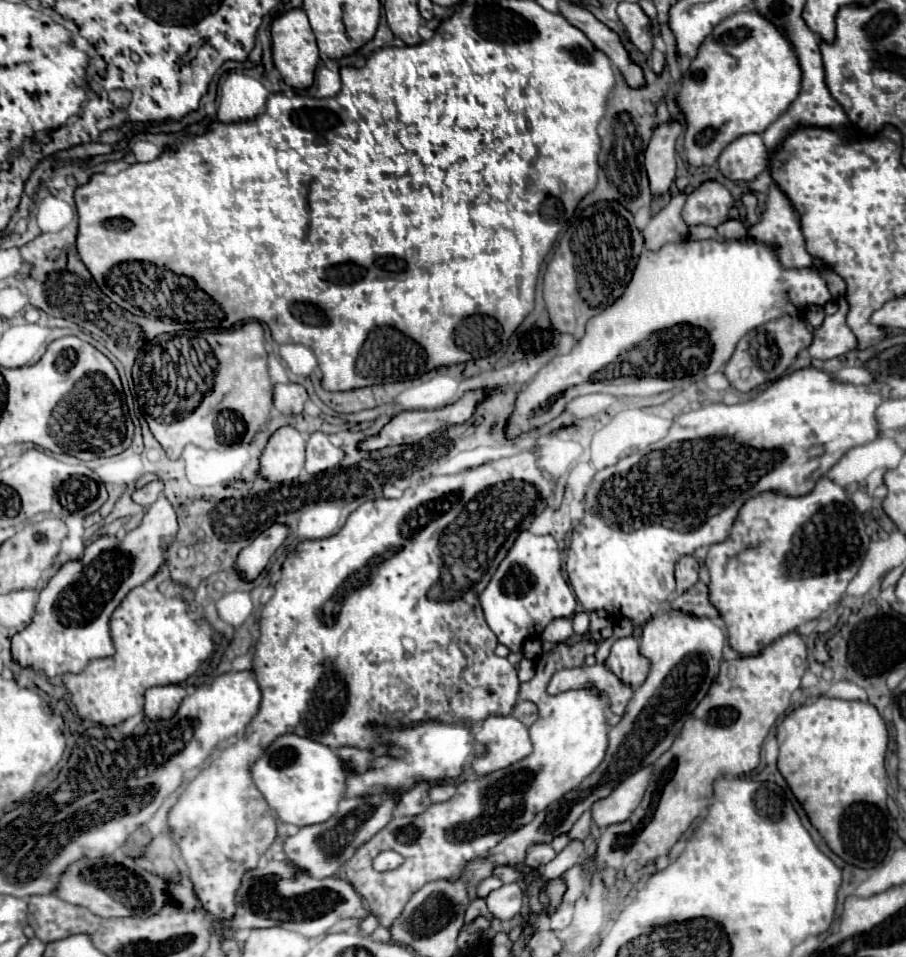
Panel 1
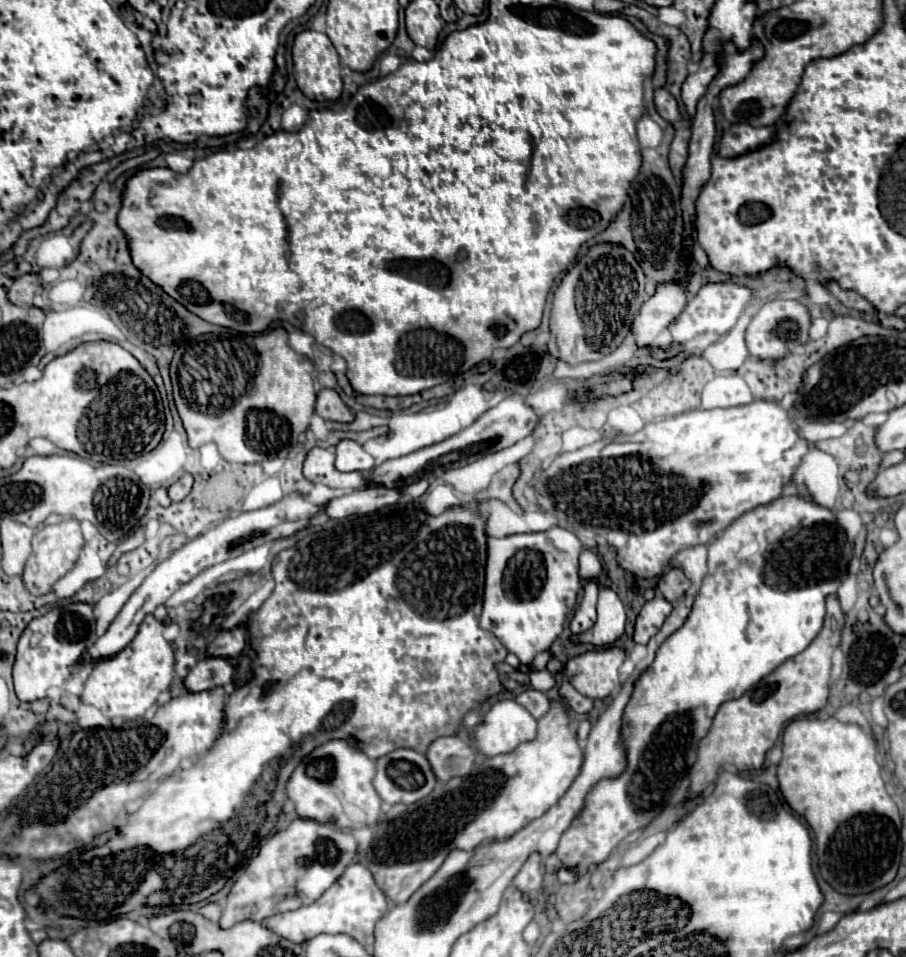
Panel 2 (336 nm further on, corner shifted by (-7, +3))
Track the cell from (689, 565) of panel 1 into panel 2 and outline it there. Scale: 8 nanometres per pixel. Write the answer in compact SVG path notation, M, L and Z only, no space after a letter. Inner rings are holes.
M670 568L670 570L666 570L666 572L660 576L660 580L658 580L658 590L660 590L662 596L664 596L668 602L672 602L672 604L678 602L678 600L686 594L688 586L690 586L690 582L686 580L686 576L682 574L680 568Z

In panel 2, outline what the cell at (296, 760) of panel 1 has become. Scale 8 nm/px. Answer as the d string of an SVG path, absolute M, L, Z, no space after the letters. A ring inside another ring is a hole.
M330 740L318 746L296 766L286 784L286 792L300 818L312 818L316 822L330 822L338 828L356 830L374 826L380 818L382 800L372 786L374 774L374 760L350 746L346 740Z

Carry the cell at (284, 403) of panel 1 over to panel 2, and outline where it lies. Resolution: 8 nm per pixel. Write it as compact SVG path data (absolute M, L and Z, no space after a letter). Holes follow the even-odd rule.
M320 390L318 400L316 400L316 414L320 414L324 420L334 420L334 422L352 422L354 412L344 404L340 394L336 390Z

